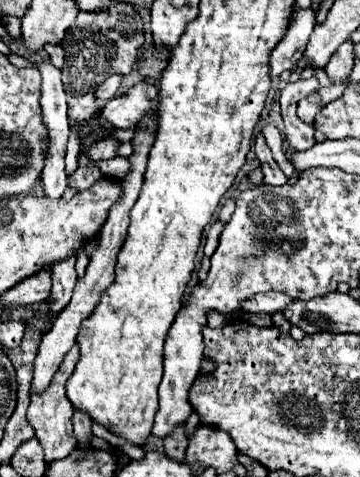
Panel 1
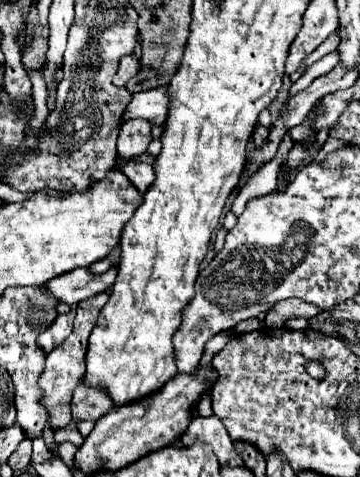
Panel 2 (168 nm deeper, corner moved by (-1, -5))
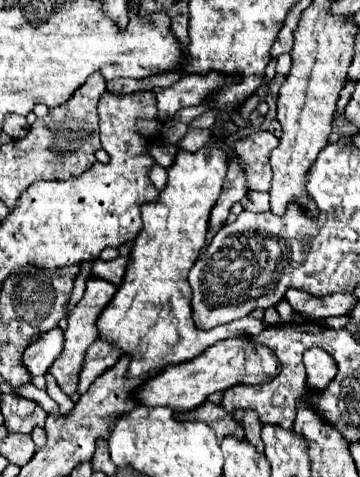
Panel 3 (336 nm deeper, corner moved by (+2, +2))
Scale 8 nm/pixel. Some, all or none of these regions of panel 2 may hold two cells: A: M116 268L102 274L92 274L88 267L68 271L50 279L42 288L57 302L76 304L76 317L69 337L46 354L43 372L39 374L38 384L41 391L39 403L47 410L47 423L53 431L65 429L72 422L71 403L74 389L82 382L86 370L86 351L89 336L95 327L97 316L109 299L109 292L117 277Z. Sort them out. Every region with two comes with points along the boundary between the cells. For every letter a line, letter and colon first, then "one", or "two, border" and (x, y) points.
A: two, border (108, 292), (98, 292), (76, 304)

